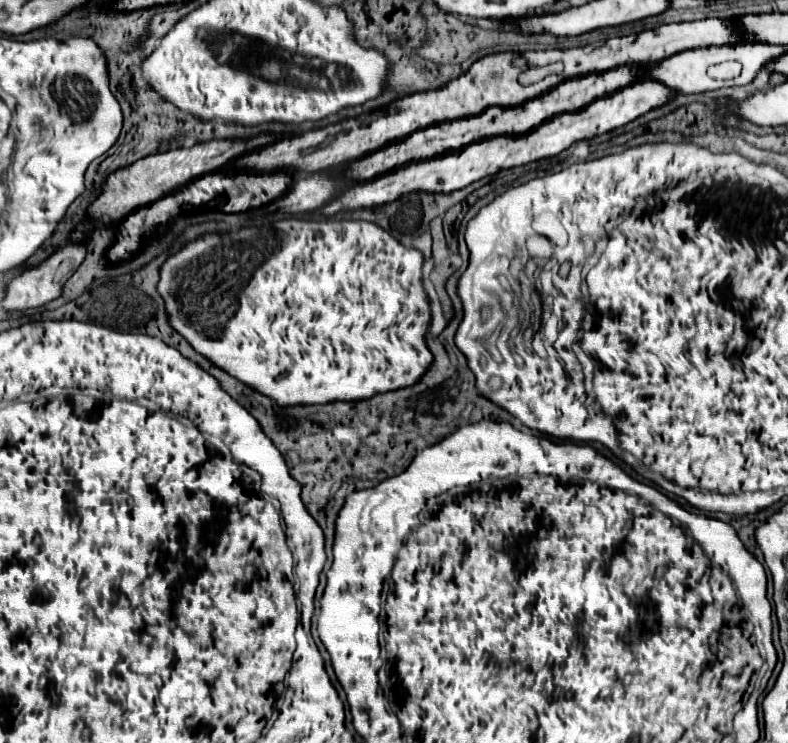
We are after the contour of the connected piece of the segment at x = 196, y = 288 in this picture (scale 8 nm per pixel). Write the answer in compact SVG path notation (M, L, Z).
M289 219L289 221L277 221L273 227L241 229L237 235L233 233L205 235L185 245L177 255L171 255L163 263L157 289L165 299L165 309L167 309L173 329L179 331L179 335L183 335L195 347L195 351L205 355L217 367L229 371L239 381L249 383L253 389L265 393L267 397L273 397L279 405L359 401L361 397L373 397L373 393L393 391L393 389L401 389L405 385L417 383L417 379L421 379L421 375L433 363L433 355L425 343L425 333L431 325L431 307L429 307L429 299L425 295L423 281L421 281L421 265L423 265L423 255L417 249L401 245L395 237L381 231L381 227L375 223L349 221L349 219L341 219L341 221L337 219L323 219L323 221Z

